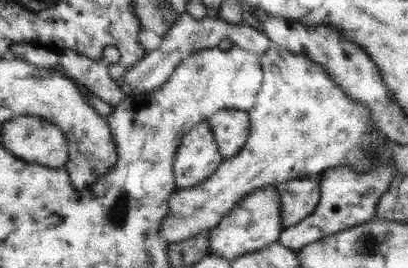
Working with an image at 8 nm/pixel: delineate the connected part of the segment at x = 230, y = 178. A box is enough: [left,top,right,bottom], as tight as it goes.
[157,42,384,245]

